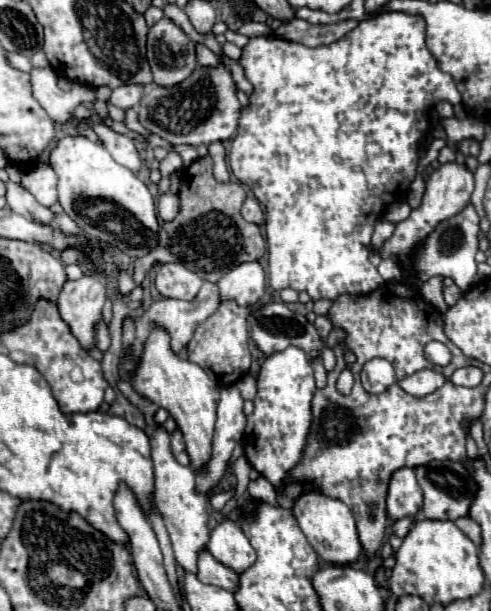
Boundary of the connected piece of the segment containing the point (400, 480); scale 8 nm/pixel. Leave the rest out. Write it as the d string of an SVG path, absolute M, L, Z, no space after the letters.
M402 468L394 472L388 486L388 516L392 522L416 516L422 508L422 490L416 482L412 468Z

